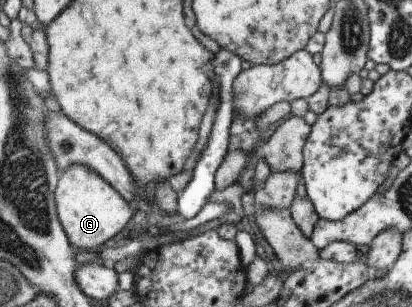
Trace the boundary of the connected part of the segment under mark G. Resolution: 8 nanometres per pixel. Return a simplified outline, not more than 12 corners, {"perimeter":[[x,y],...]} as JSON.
{"perimeter":[[94,170],[61,171],[58,223],[74,251],[126,227],[127,201]]}

